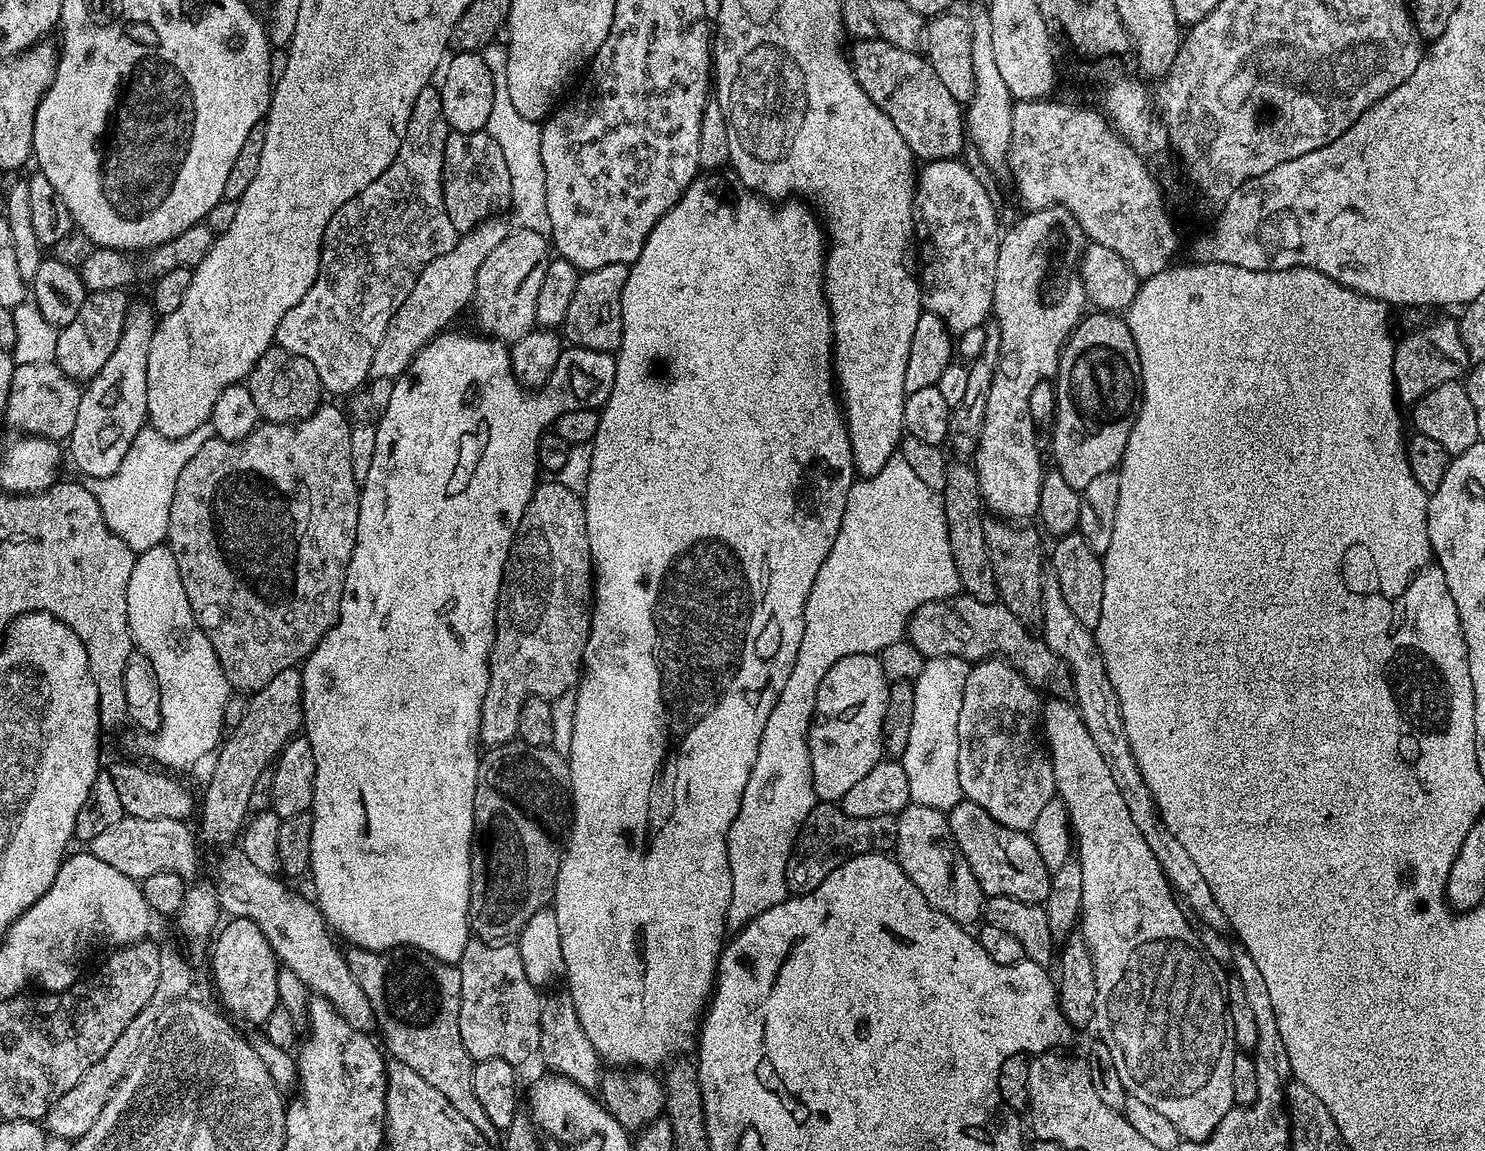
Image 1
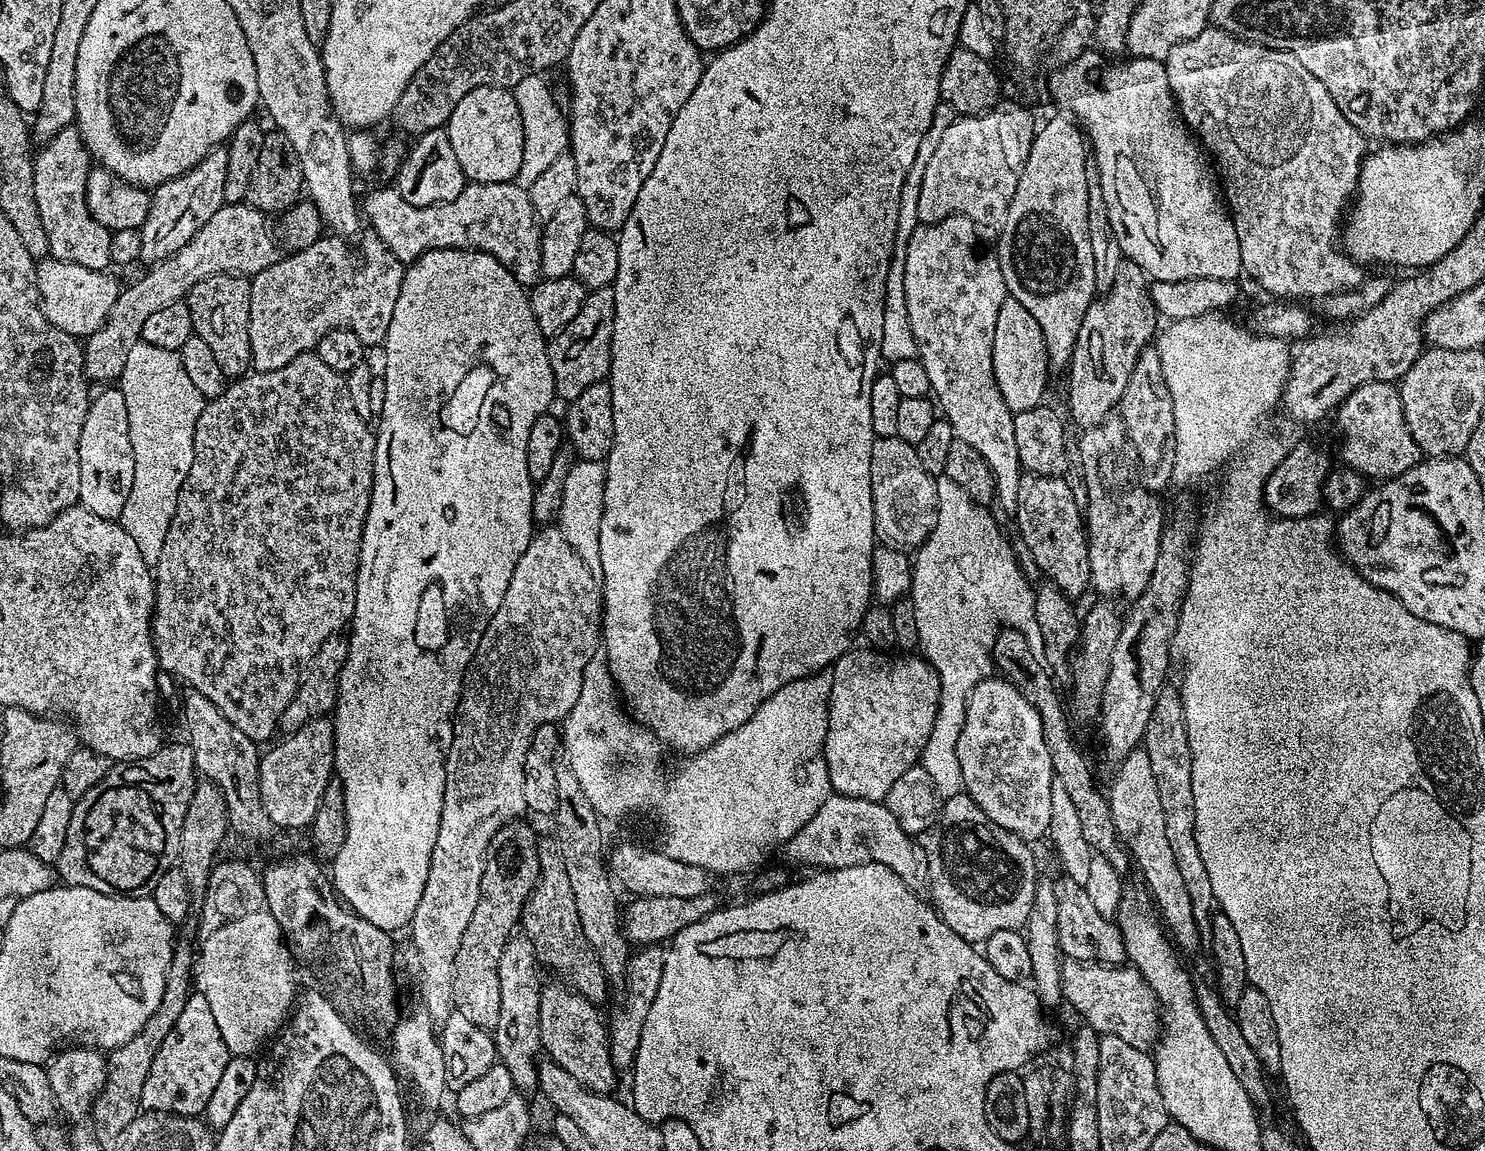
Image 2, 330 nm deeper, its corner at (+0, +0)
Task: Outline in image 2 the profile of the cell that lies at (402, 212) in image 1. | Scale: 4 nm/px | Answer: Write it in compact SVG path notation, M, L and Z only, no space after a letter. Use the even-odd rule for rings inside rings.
M328 234L251 277L248 333L255 371L286 366L298 354L313 351L322 334L335 328L349 328L365 346L383 345L405 265L374 234L366 236L359 241L360 265L341 237Z

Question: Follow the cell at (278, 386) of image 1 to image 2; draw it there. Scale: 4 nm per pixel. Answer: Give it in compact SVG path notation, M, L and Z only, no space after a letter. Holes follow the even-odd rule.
M223 272L210 278L202 278L188 291L186 303L190 310L193 333L210 346L222 374L226 378L239 378L249 371L252 363L248 319L250 318L251 279L246 276L229 276Z

